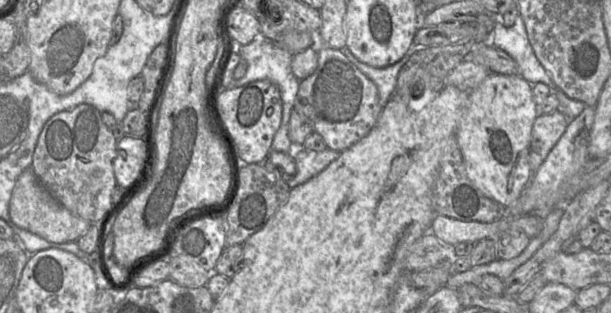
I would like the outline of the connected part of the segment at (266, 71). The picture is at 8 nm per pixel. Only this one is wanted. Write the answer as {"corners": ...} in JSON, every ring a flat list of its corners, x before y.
{"corners":[[259,36,249,44,241,45,239,48,240,55,242,59,247,62,248,68,246,74,241,79,234,79,231,82,231,86,228,86,228,88,240,87,264,79,275,82,281,92,283,110,281,125,274,136,272,149,284,153,294,152,294,144,289,138,289,123,300,85,300,80,293,74,291,68,292,59,295,54,290,53,281,46,278,46,272,40,263,36]]}

